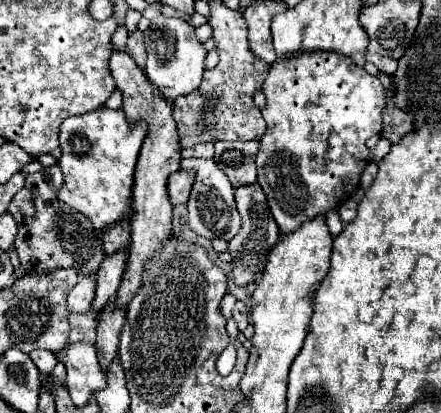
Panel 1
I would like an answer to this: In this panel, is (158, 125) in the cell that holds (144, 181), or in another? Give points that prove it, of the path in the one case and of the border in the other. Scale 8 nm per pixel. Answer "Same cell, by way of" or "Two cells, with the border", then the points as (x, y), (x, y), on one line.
Same cell, by way of (146, 179)

